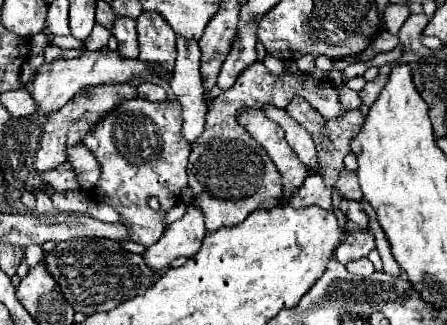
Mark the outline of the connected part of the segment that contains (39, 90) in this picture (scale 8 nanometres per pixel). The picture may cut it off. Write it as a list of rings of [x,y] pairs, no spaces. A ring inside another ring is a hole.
[[[94,51],[94,53],[84,53],[76,59],[64,59],[64,61],[54,61],[54,63],[44,63],[38,67],[34,77],[26,83],[26,89],[30,91],[32,99],[38,105],[38,113],[50,115],[58,109],[62,109],[78,91],[92,87],[92,85],[102,85],[102,83],[126,83],[132,77],[140,75],[154,75],[154,71],[142,63],[140,59],[120,59],[118,51]]]

